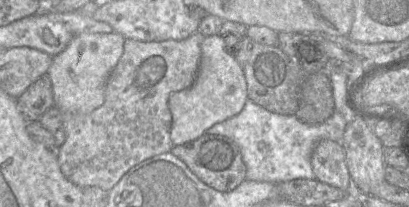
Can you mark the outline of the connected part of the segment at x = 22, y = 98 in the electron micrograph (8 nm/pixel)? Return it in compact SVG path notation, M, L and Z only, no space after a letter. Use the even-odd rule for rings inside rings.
M47 74L33 82L18 98L18 110L26 122L38 121L41 115L54 106L52 84Z

